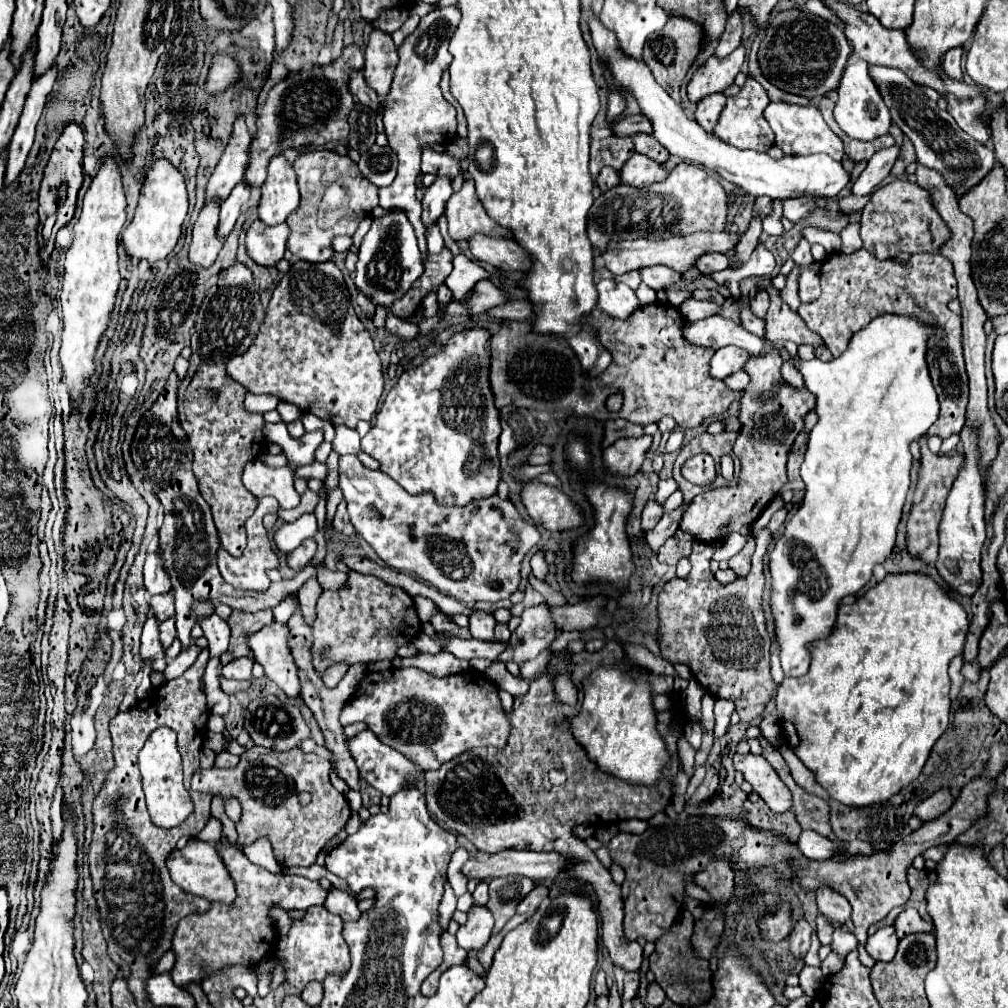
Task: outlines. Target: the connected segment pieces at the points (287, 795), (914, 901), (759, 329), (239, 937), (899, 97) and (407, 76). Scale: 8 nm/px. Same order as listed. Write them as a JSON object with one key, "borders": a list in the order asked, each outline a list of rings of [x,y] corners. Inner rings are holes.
{"borders":[[[[249,747],[237,767],[222,769],[199,769],[191,779],[191,789],[199,793],[209,793],[211,797],[221,795],[223,801],[237,799],[243,807],[241,821],[237,823],[239,843],[251,845],[261,837],[267,837],[273,845],[273,855],[277,863],[287,867],[309,867],[317,861],[323,847],[345,829],[351,815],[349,803],[343,793],[339,793],[329,779],[331,761],[315,753],[303,753],[301,749],[291,749],[287,753]],[[299,791],[311,793],[311,803],[303,807],[297,801]]],[[[909,867],[907,881],[909,881],[909,887],[911,887],[911,897],[905,903],[905,907],[915,907],[919,911],[919,915],[925,921],[929,921],[929,915],[927,915],[927,909],[925,909],[925,889],[929,887],[929,883],[935,881],[935,873],[927,871],[927,869],[925,871],[917,871],[917,869]]],[[[743,305],[739,309],[739,317],[741,317],[741,325],[753,333],[753,335],[763,335],[765,333],[765,323],[763,319],[759,319],[757,315],[753,315],[753,311],[749,309],[749,305]]],[[[225,839],[217,845],[219,855],[223,857],[235,887],[237,899],[231,907],[223,903],[211,903],[211,909],[203,915],[189,915],[179,921],[179,927],[173,935],[173,951],[177,955],[177,963],[171,971],[175,985],[183,987],[191,981],[201,983],[199,973],[203,969],[217,971],[225,965],[257,965],[263,955],[269,955],[277,947],[277,931],[269,919],[269,907],[277,903],[281,909],[309,909],[313,905],[323,905],[327,889],[321,887],[319,881],[309,881],[299,875],[273,875],[263,867],[253,865],[239,847],[225,843]]],[[[869,65],[869,71],[883,95],[885,105],[891,111],[893,123],[913,141],[917,161],[925,167],[937,169],[945,177],[945,181],[957,191],[957,195],[967,193],[991,171],[991,167],[995,165],[993,149],[973,141],[967,133],[963,133],[953,117],[949,117],[947,111],[939,109],[935,101],[931,101],[921,89],[917,89],[905,73],[879,65]]],[[[451,5],[431,11],[421,19],[419,27],[397,49],[399,63],[395,67],[391,91],[383,103],[385,135],[389,147],[393,147],[393,151],[399,155],[399,173],[389,187],[379,189],[379,205],[383,209],[403,207],[407,219],[415,227],[417,239],[425,237],[425,229],[421,223],[421,205],[415,199],[415,179],[421,173],[421,151],[445,145],[457,137],[457,113],[455,107],[441,95],[439,81],[453,59],[447,45],[459,23],[459,17],[459,9]]]]}

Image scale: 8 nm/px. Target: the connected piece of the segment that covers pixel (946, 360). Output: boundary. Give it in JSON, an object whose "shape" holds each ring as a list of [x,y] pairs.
{"shape":[[[859,249],[851,255],[831,253],[821,265],[821,287],[823,293],[817,301],[801,303],[797,313],[805,325],[819,333],[825,347],[839,357],[853,333],[863,329],[869,319],[881,313],[899,315],[919,315],[925,323],[937,329],[937,335],[929,339],[929,373],[933,387],[937,391],[941,411],[939,421],[935,421],[927,435],[951,437],[961,433],[965,425],[965,399],[969,399],[969,383],[965,383],[965,361],[961,355],[961,317],[951,313],[947,303],[957,297],[957,281],[953,277],[953,265],[943,255],[919,253],[911,255],[907,261],[879,261],[869,251]]]}

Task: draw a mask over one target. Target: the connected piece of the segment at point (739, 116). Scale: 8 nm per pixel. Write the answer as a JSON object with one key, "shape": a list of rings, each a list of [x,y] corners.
{"shape":[[[747,79],[747,83],[741,87],[741,91],[733,97],[727,99],[727,105],[715,125],[713,135],[723,139],[725,143],[739,147],[739,149],[753,149],[753,151],[761,151],[767,153],[773,145],[773,131],[767,125],[767,121],[763,119],[763,111],[769,105],[769,97],[765,93],[765,89],[755,81],[755,79]]]}

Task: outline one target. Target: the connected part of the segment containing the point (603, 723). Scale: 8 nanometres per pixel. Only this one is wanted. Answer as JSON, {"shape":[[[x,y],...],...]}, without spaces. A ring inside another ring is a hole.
{"shape":[[[621,665],[619,667],[603,667],[603,669],[593,671],[589,675],[589,679],[583,681],[585,701],[583,701],[579,715],[571,719],[571,731],[579,739],[579,743],[587,749],[589,759],[597,761],[597,765],[603,771],[607,771],[615,777],[621,777],[621,779],[629,779],[631,783],[649,785],[659,779],[661,767],[665,767],[665,763],[669,763],[669,753],[665,749],[665,743],[655,729],[655,711],[651,705],[651,695],[671,691],[674,678],[672,676],[645,675],[641,671],[641,677],[635,681],[629,675],[625,675],[623,671],[625,671],[625,667],[621,667]]]}

